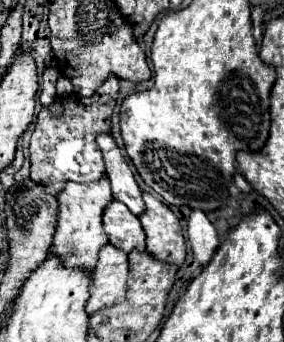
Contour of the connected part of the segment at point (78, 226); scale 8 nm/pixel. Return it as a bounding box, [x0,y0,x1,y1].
[51,178,113,274]

